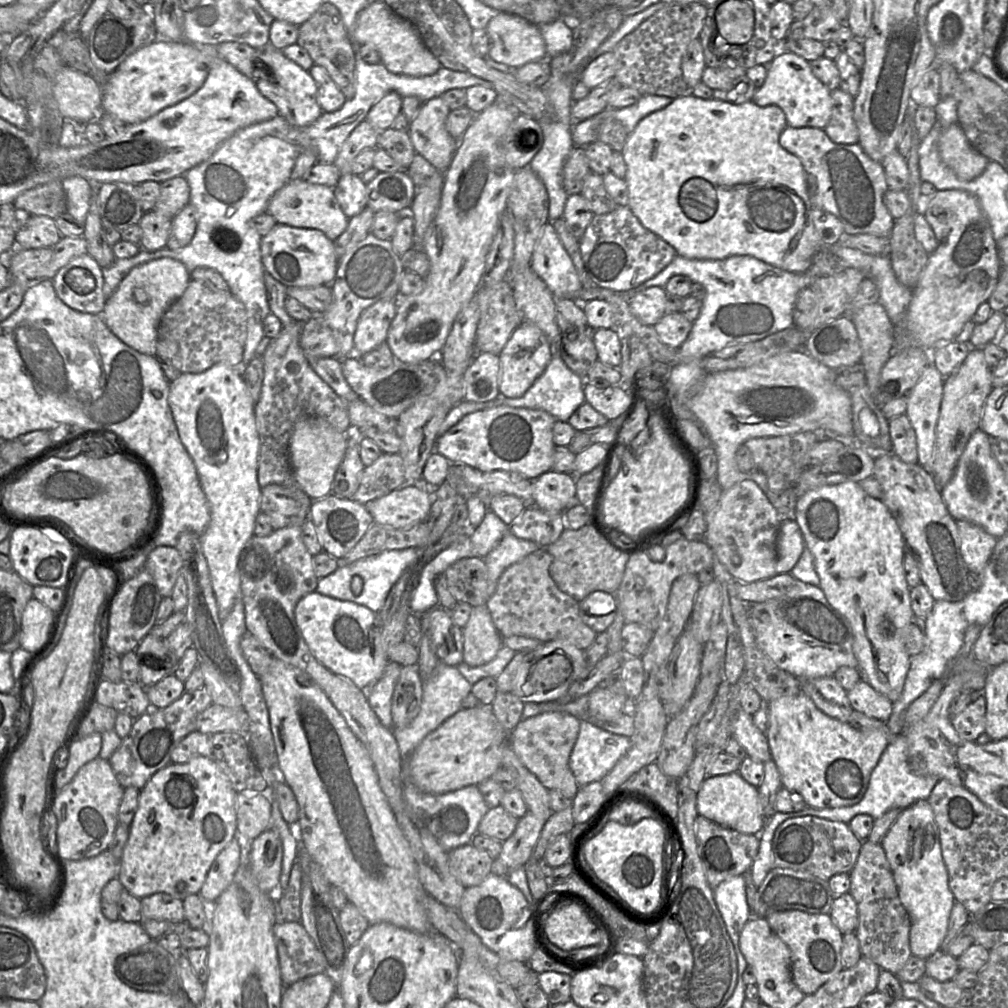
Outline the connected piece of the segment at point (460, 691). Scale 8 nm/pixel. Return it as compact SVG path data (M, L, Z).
M438 661L434 672L422 680L422 702L418 715L405 727L392 728L400 753L414 751L420 742L447 719L463 708L466 698L472 693L472 685L457 667Z

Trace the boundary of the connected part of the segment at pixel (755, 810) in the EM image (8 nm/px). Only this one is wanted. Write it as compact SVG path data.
M738 772L707 776L697 793L698 815L720 826L748 835L759 835L766 825L756 787L746 782Z

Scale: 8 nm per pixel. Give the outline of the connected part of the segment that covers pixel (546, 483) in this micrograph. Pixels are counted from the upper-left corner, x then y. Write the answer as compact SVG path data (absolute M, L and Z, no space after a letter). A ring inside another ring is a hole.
M547 471L533 480L534 505L548 513L564 513L575 502L575 474Z

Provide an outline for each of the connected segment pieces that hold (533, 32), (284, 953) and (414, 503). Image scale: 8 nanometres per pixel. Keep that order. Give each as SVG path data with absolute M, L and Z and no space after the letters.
M500 12L486 27L490 38L487 57L519 67L547 59L546 44L539 26L517 14Z
M277 921L273 933L285 987L325 973L323 957L300 922Z
M424 480L415 485L417 487L401 486L383 497L366 503L364 506L373 522L408 530L427 521L434 496L424 490Z

